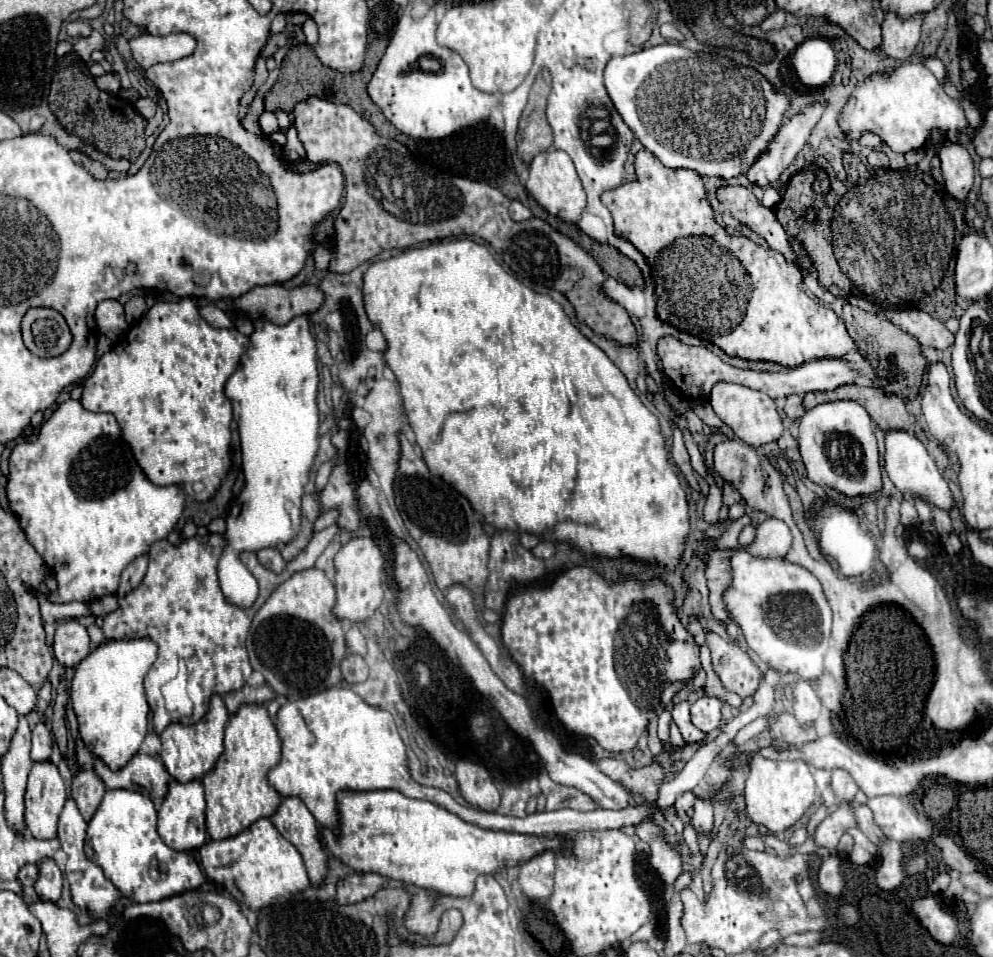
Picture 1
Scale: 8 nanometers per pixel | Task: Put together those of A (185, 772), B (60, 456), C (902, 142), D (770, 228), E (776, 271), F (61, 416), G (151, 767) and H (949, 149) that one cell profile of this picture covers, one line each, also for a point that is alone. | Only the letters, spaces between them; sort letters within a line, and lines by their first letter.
A
B F
C
D
E
G
H

